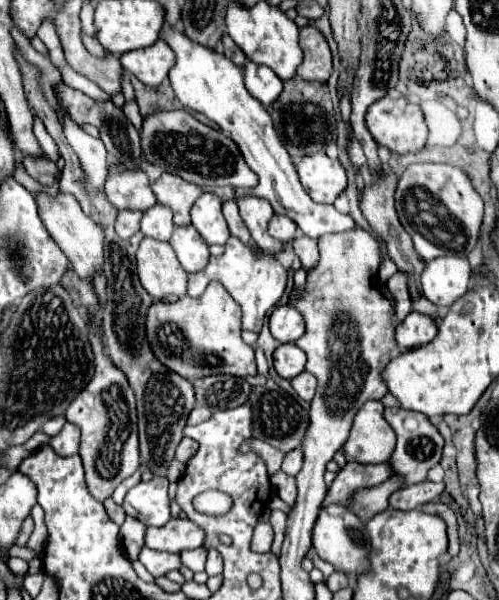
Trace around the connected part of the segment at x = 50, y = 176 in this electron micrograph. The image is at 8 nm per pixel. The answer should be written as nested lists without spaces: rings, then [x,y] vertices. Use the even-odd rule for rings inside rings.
[[[23,157],[23,167],[25,171],[37,179],[39,183],[45,183],[45,185],[55,185],[57,183],[57,165],[49,159],[37,159],[37,157]]]

